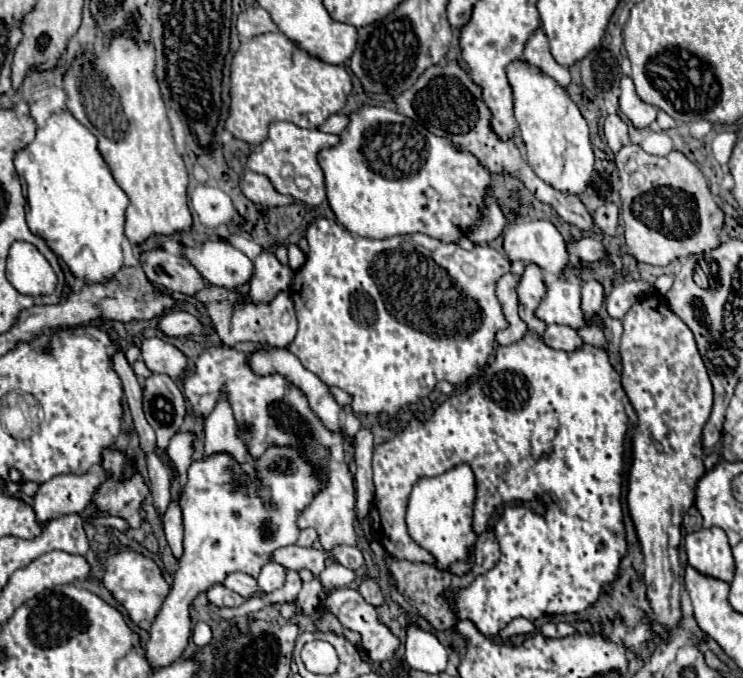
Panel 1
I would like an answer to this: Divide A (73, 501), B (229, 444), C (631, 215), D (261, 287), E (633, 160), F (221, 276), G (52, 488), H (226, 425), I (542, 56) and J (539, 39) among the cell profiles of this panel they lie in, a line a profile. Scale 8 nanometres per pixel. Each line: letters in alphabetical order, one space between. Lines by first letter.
A G
B H
C E
D
F
I J

